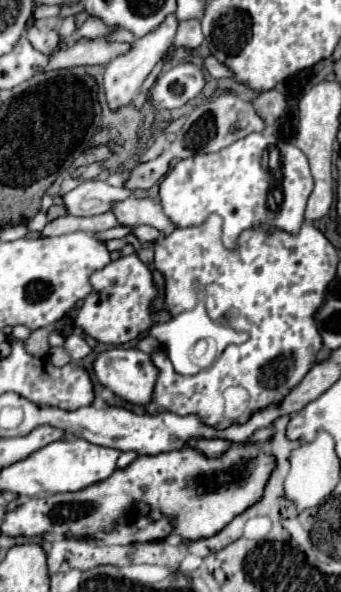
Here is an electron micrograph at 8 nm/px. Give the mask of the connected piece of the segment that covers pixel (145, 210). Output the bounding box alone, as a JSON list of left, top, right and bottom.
[112,198,176,234]

